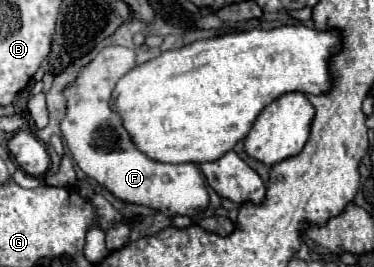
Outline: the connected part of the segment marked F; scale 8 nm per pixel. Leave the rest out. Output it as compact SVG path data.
M107 46L79 70L75 82L63 88L63 96L67 100L67 114L61 120L63 140L77 166L89 178L105 186L117 200L135 206L149 206L165 216L193 216L209 204L205 180L197 164L163 164L151 160L147 154L137 150L131 134L123 128L119 112L109 104L115 82L133 66L137 66L135 50L125 46Z

